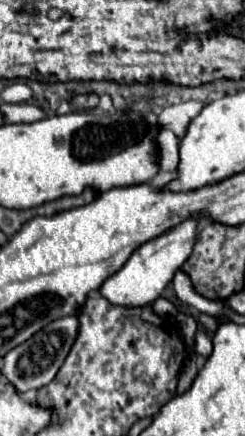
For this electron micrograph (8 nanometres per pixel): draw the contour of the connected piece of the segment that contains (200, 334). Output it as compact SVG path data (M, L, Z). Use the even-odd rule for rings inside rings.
M197 331L197 335L195 335L195 351L199 353L199 355L203 355L203 357L207 357L211 351L213 351L213 347L211 347L211 339L207 337L207 333L205 331Z

